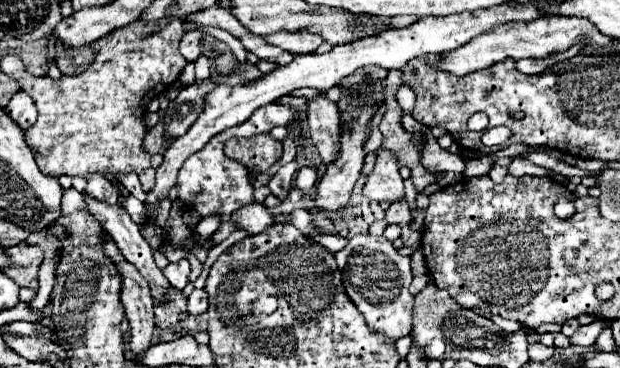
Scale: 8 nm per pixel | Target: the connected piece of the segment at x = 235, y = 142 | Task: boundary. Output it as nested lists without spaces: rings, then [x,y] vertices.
[[[269,133],[253,137],[231,137],[225,143],[225,155],[249,167],[253,175],[267,173],[271,165],[275,165],[281,159],[281,153],[283,145]]]

